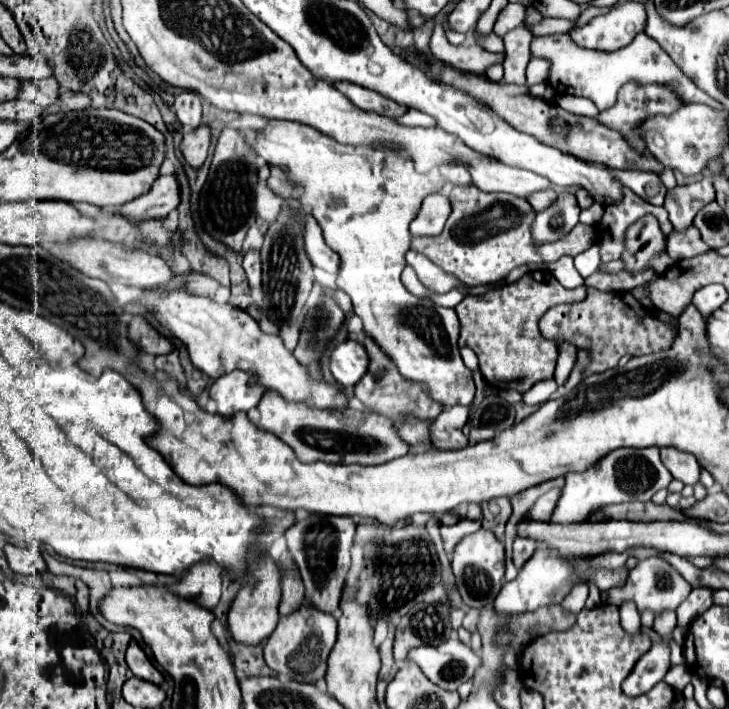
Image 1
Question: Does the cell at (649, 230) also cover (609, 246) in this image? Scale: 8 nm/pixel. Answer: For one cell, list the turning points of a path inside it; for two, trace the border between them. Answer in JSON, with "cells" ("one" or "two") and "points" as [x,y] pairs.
{"cells":"two","points":[[621,259],[625,251],[625,238],[629,226],[634,225],[636,221],[639,221],[639,218],[653,215],[658,220],[662,233],[667,238]]}

